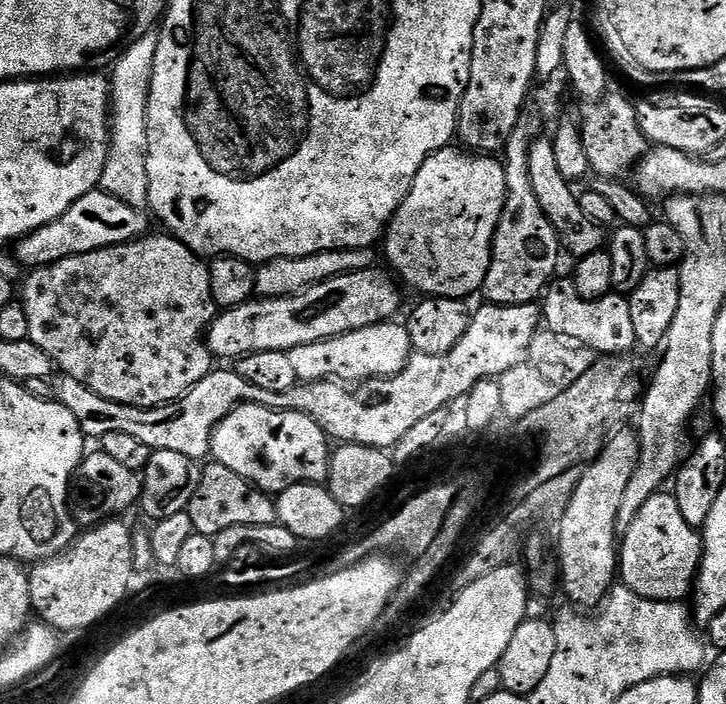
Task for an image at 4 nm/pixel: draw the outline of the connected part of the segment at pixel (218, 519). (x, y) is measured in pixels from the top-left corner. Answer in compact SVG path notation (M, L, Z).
M208 462L204 466L201 472L199 469L186 509L190 514L193 532L215 538L230 526L266 526L277 523L276 501L264 489L257 488L246 478L234 474L234 470L221 464Z

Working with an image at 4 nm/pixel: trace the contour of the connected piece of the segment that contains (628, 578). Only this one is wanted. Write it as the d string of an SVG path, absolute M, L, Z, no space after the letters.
M661 490L654 493L638 510L638 518L630 522L630 530L623 533L622 543L618 548L618 576L630 590L651 600L683 601L684 595L693 591L696 574L700 571L700 560L704 556L704 541L701 533L682 518L682 510L678 510L678 502L671 491Z

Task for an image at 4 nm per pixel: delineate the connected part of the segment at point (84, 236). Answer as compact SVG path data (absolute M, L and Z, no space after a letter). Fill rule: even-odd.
M99 190L88 192L82 198L78 198L78 202L74 202L74 206L66 210L66 214L15 241L14 259L17 265L24 267L25 264L25 269L31 270L44 268L74 254L86 254L90 250L125 244L149 231L149 217L144 215L141 209L126 206L126 202L118 202L118 198L110 194Z

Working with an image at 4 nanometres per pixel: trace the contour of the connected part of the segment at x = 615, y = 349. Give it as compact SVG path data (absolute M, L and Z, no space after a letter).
M571 278L560 279L553 279L542 297L542 320L548 330L606 356L623 356L636 348L634 321L630 318L627 296L609 294L597 300L587 300L578 294Z

